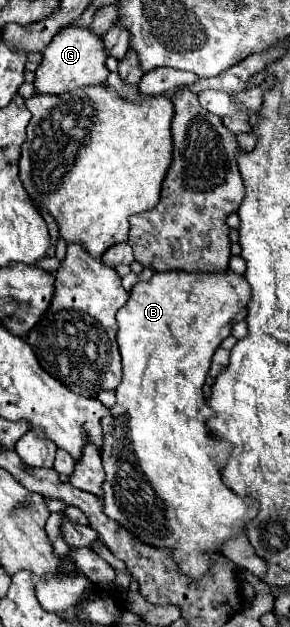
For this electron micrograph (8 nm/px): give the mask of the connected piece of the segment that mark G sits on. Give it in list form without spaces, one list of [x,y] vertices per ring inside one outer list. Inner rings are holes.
[[[73,25],[65,27],[53,37],[53,43],[49,43],[49,47],[45,47],[43,51],[43,61],[35,71],[37,93],[61,95],[83,85],[105,83],[109,75],[105,61],[107,61],[107,49],[103,37],[91,35],[91,27],[73,27]]]

